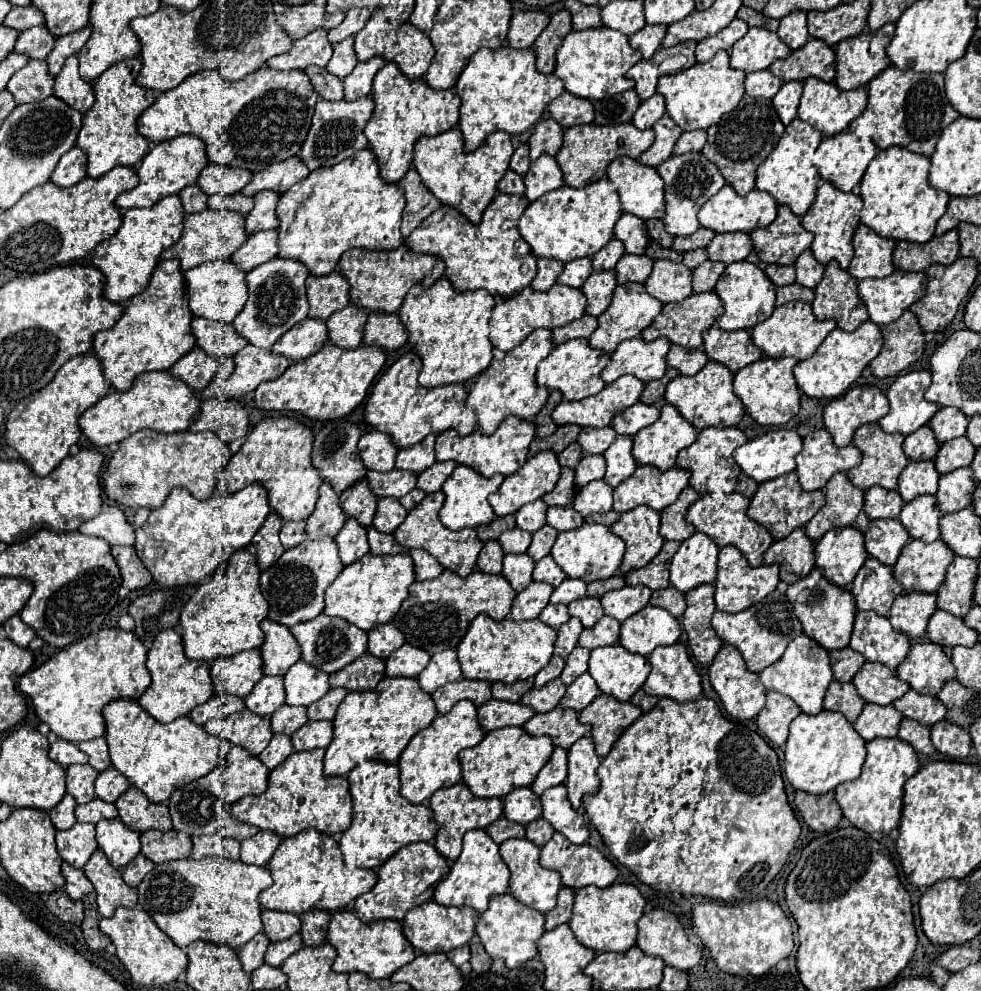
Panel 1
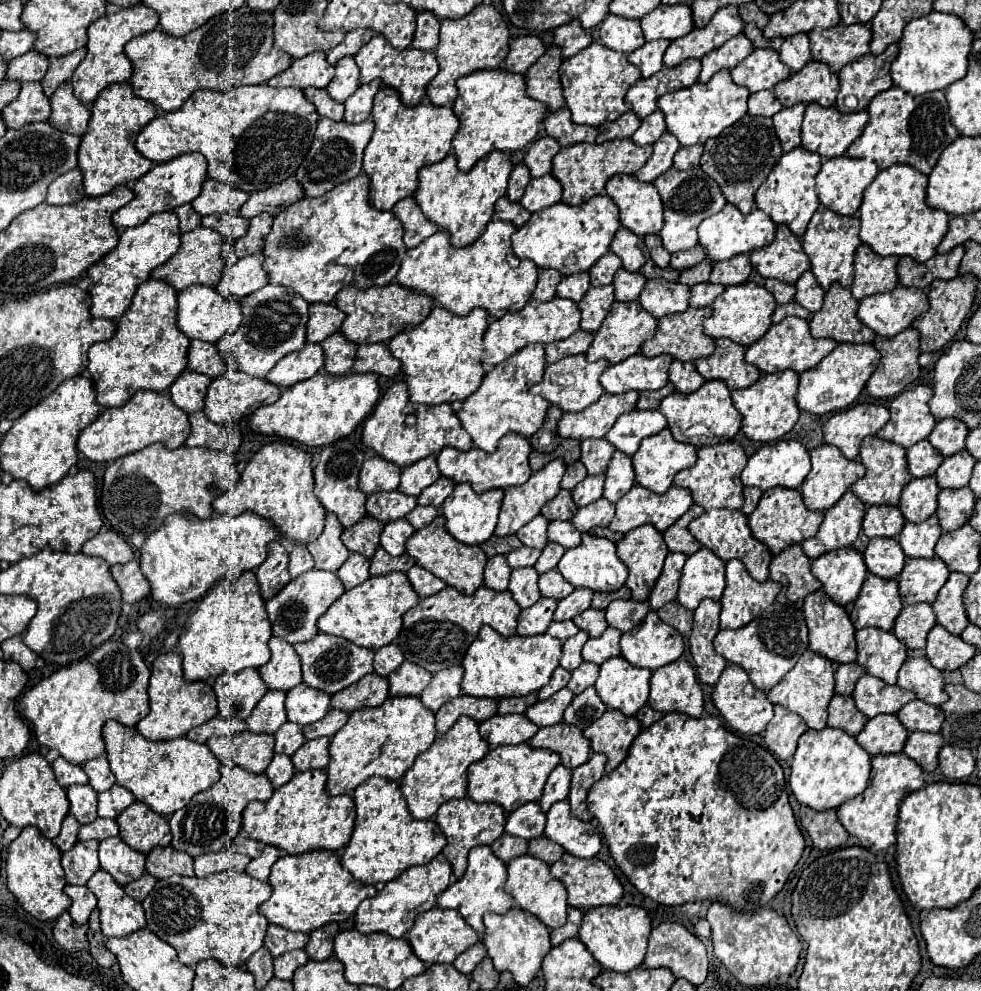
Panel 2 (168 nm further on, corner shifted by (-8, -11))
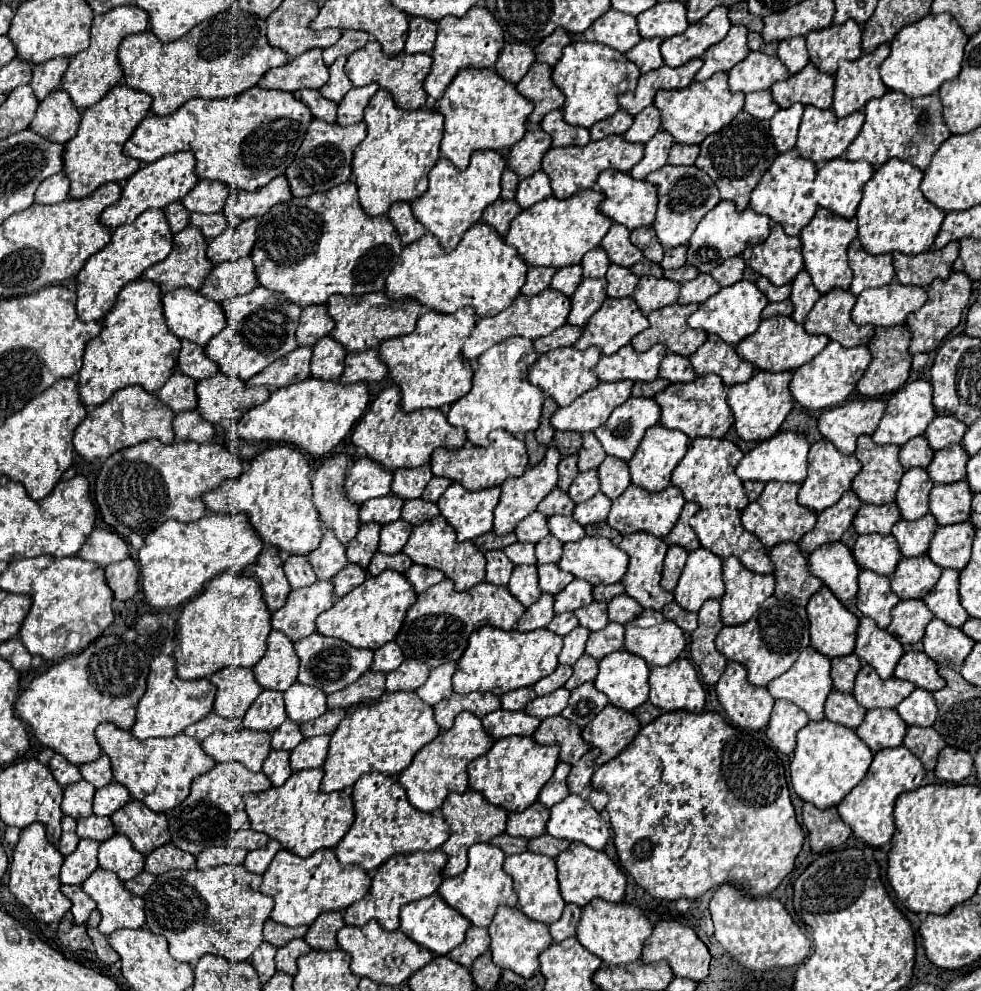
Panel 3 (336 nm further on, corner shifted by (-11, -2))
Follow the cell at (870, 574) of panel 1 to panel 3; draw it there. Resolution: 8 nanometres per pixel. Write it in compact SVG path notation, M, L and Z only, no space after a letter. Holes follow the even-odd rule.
M864 569L858 577L858 585L860 585L860 591L856 595L858 599L856 607L866 617L874 619L878 627L886 629L892 619L892 609L900 601L900 597L890 589L890 579Z

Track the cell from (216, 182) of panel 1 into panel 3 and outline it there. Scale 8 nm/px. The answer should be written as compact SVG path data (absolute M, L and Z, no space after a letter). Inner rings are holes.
M200 179L196 189L192 189L184 199L182 205L194 213L216 213L224 209L224 203L228 195L234 193L234 187L224 185L222 181L210 181L210 179Z

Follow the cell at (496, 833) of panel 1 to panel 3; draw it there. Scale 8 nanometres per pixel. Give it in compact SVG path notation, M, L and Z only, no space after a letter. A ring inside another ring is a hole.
M502 833L502 835L494 837L490 843L496 845L496 847L500 847L506 855L514 855L514 853L526 851L528 839L526 839L526 837L512 837L512 835L508 835L508 833Z

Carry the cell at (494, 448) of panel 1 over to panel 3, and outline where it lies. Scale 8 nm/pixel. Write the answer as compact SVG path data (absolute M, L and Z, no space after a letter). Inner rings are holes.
M498 429L490 435L490 445L488 447L460 447L460 449L446 449L438 447L432 453L432 473L438 477L448 477L452 481L458 481L462 487L470 491L486 489L486 487L496 487L502 485L508 477L522 477L528 465L528 453L526 445L522 439L516 439L504 429Z

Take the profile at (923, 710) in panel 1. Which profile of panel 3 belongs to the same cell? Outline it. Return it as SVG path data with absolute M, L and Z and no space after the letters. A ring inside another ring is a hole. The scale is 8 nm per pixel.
M914 689L898 707L896 711L906 721L906 725L918 725L918 727L930 727L936 721L936 701L930 691L926 689Z

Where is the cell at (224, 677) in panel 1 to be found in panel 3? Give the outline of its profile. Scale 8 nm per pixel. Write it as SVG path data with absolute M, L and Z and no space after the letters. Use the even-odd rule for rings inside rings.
M224 667L216 671L210 681L218 687L214 713L230 719L242 719L246 709L262 693L254 671L246 667Z

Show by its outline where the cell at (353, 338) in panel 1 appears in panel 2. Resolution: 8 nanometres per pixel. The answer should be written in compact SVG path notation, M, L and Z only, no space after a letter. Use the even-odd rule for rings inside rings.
M337 332L337 334L329 336L327 340L321 342L321 348L325 354L325 366L323 366L325 372L329 372L333 376L343 376L351 370L357 348L353 342L347 342L343 338L343 334Z

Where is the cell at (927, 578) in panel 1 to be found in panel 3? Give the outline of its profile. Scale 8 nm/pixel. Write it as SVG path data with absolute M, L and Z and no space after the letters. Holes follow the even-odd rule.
M928 555L902 557L892 575L892 591L900 599L924 599L938 583L940 573L942 567Z

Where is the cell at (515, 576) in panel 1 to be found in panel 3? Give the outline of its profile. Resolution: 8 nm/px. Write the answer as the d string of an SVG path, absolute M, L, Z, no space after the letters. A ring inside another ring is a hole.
M518 565L518 567L514 567L508 589L524 607L530 607L542 593L540 587L538 587L536 565Z

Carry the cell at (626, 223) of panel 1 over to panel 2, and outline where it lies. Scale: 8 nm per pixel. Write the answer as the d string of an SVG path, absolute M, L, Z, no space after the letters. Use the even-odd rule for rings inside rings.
M619 228L611 242L611 252L617 254L623 262L623 268L629 272L639 272L639 268L647 262L647 248L643 238L631 234L631 230Z

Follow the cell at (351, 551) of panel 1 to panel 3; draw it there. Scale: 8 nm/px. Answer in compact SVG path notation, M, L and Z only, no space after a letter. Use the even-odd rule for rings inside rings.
M348 563L336 577L332 577L332 581L334 581L334 595L342 597L342 595L350 593L354 587L364 583L366 575L368 575L366 569L362 569L360 565Z

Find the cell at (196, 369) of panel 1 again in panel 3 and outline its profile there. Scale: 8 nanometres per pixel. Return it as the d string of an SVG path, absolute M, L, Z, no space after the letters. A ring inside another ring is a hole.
M174 371L174 375L168 379L168 383L156 393L162 403L166 403L174 413L196 409L198 397L196 397L196 383L192 377L186 377L184 373Z

